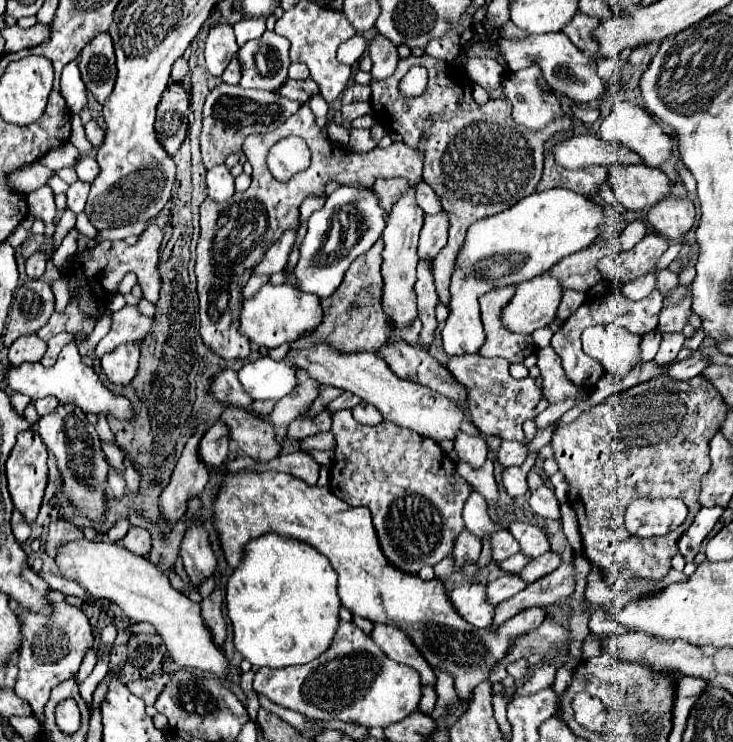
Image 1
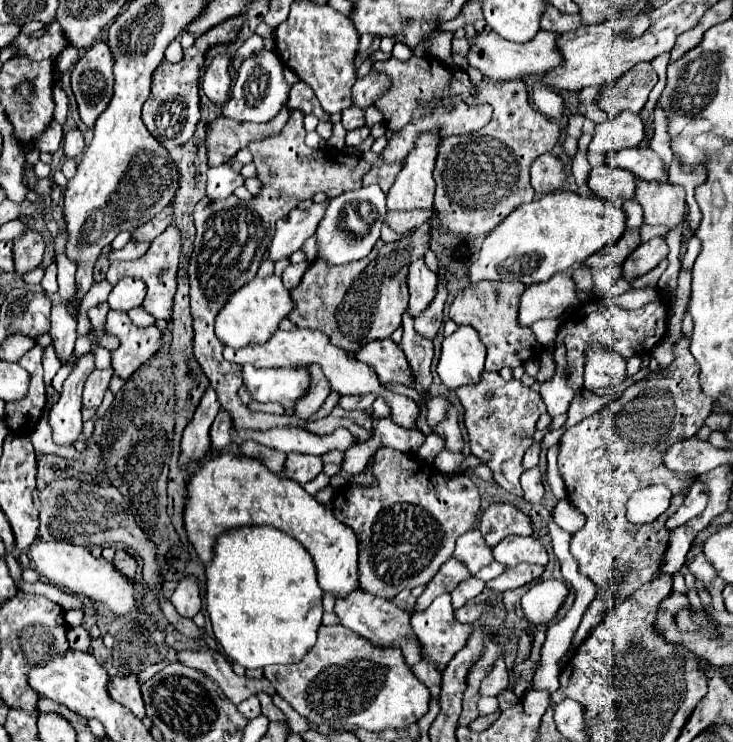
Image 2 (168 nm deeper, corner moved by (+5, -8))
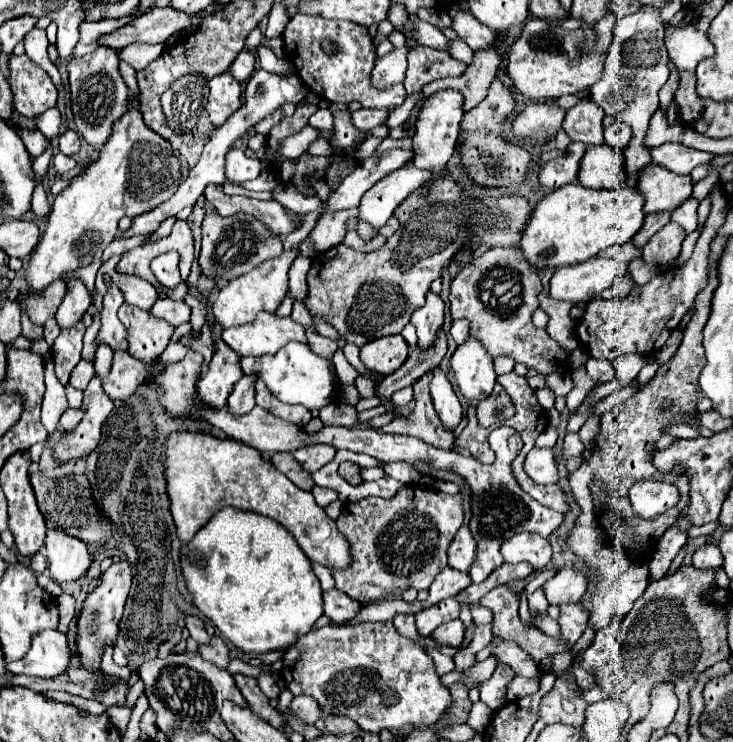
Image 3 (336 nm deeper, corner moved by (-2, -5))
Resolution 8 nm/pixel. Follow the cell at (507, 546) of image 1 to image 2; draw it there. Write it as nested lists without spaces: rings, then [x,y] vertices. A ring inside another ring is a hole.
[[[473,528],[467,534],[461,534],[461,538],[457,538],[453,558],[463,562],[471,574],[477,574],[483,566],[487,566],[493,560],[493,554],[491,548],[485,544],[481,532]]]

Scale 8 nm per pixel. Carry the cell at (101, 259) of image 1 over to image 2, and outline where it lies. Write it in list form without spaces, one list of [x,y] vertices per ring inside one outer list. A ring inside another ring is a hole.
[[[177,224],[167,226],[167,230],[157,236],[151,242],[151,248],[147,250],[145,256],[131,260],[131,262],[113,262],[107,270],[107,282],[115,284],[119,282],[119,278],[125,276],[133,276],[133,278],[141,278],[147,284],[147,298],[143,302],[145,310],[149,314],[153,314],[155,318],[171,318],[171,310],[173,310],[173,296],[177,290],[177,264],[179,264],[179,256],[181,256],[181,232],[177,228]]]

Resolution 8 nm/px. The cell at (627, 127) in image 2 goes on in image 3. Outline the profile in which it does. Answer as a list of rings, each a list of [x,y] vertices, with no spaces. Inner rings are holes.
[[[614,121],[614,123],[604,131],[604,137],[606,137],[606,143],[608,143],[610,147],[614,147],[616,151],[624,151],[624,147],[628,145],[628,141],[632,139],[632,129],[630,129],[626,123]]]

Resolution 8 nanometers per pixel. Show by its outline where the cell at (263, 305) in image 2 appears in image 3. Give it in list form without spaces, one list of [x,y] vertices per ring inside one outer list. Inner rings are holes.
[[[292,249],[288,253],[282,253],[276,259],[260,263],[260,267],[252,269],[248,275],[242,275],[240,279],[234,279],[228,283],[228,287],[220,289],[214,299],[214,317],[216,321],[228,329],[228,327],[240,327],[246,323],[254,323],[256,315],[260,311],[276,313],[282,299],[288,295],[288,267],[296,259],[298,249]]]

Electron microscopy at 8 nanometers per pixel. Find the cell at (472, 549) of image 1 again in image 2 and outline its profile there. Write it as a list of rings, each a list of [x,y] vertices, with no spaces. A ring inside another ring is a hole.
[[[449,558],[449,562],[445,562],[445,566],[441,566],[441,570],[437,572],[437,578],[433,578],[433,582],[429,582],[425,592],[417,598],[413,612],[425,610],[433,602],[433,598],[437,598],[439,594],[445,594],[445,592],[453,592],[461,582],[465,582],[469,578],[471,578],[471,574],[465,568],[465,564],[461,564],[455,558]]]

